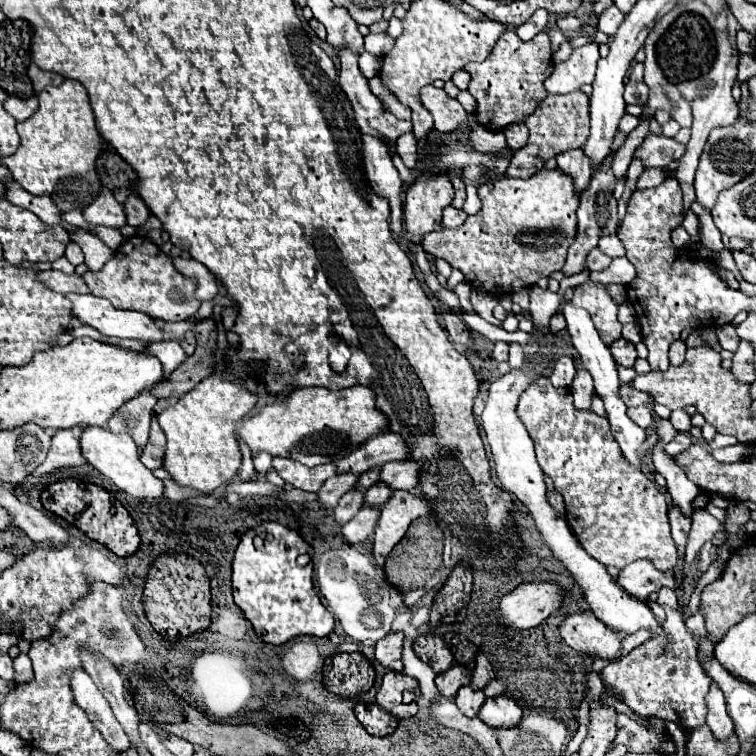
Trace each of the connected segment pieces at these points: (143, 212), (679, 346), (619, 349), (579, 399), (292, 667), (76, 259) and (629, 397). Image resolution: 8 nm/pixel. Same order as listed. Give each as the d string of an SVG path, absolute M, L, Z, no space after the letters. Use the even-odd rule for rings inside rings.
M134 193L124 203L124 209L126 209L126 215L128 215L128 225L134 225L134 227L142 227L148 221L148 217L150 217L150 209Z
M674 341L670 345L670 363L672 365L682 365L684 353L686 353L686 343L684 341Z
M618 339L610 345L610 351L612 351L612 357L618 365L622 367L634 367L634 361L636 361L636 349L630 341L626 339Z
M578 371L572 383L572 395L574 395L574 405L580 411L588 411L592 405L592 395L594 395L594 381L588 371Z
M296 641L282 655L284 671L298 681L310 679L310 675L318 667L318 663L320 663L320 653L312 641Z
M72 243L66 247L64 257L66 257L72 265L80 265L80 263L84 263L84 253L82 253L82 249L80 249L78 245L72 245Z
M622 384L620 386L619 396L623 401L626 401L628 407L634 407L634 405L646 405L646 407L652 407L652 397L642 393L631 387L628 384Z

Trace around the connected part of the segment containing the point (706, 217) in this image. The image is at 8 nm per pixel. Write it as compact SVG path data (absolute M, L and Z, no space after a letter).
M694 201L694 203L690 205L690 209L698 215L698 219L700 219L700 223L702 223L700 241L702 241L708 249L712 249L712 251L722 251L722 249L724 249L724 243L722 243L722 233L720 233L720 231L718 231L718 227L714 225L710 211L702 209L702 205L700 205L698 201Z

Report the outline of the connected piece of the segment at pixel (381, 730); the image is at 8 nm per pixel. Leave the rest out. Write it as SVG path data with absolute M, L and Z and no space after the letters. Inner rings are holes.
M358 703L354 707L354 713L358 717L358 721L364 725L364 729L372 735L388 735L394 733L394 729L398 727L398 719L392 717L388 711L384 711L380 705L364 705Z

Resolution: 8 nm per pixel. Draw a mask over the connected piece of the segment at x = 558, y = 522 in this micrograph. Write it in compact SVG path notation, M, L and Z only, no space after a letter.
M536 361L532 363L532 367L528 367L524 363L522 369L512 369L508 375L502 375L498 381L494 381L490 385L486 409L484 409L484 431L486 431L486 439L490 443L490 451L492 451L492 457L494 457L494 463L496 463L498 479L504 485L506 491L514 493L528 507L528 511L534 517L534 523L540 531L542 541L552 551L552 555L572 573L572 577L578 583L578 587L582 589L582 595L584 595L586 603L590 605L592 613L602 623L606 623L610 629L614 629L618 633L630 635L630 633L636 633L638 629L646 627L656 637L656 635L662 633L662 625L654 617L650 607L644 601L636 601L636 597L628 597L628 593L624 593L624 589L620 589L620 585L614 583L614 579L606 571L606 565L602 565L600 561L596 561L594 557L590 557L584 551L584 547L580 545L580 541L576 539L576 535L572 533L568 523L558 517L558 513L552 509L552 505L546 499L544 473L542 473L542 469L536 461L534 443L532 443L526 427L522 425L522 421L516 415L518 397L524 393L524 389L532 381L536 381L544 373L544 369L546 367L542 363L538 365Z

